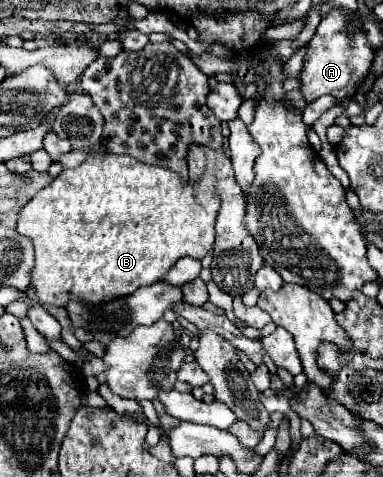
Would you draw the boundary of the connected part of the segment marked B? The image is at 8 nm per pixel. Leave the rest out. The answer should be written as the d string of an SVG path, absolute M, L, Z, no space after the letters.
M106 153L104 161L84 161L76 169L64 169L48 187L32 197L18 217L16 231L30 237L36 251L32 287L40 303L66 307L70 299L104 303L126 297L142 285L152 285L184 255L202 259L214 247L214 223L220 209L216 177L204 171L194 183L180 179L168 167L148 165L130 155Z

